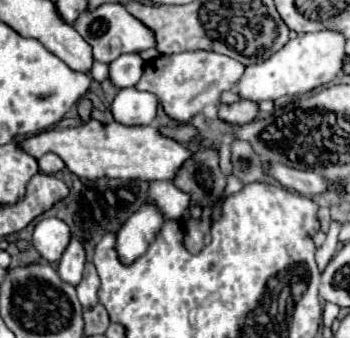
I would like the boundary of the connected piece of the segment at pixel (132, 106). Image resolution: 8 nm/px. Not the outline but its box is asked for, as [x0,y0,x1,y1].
[111,88,157,126]

